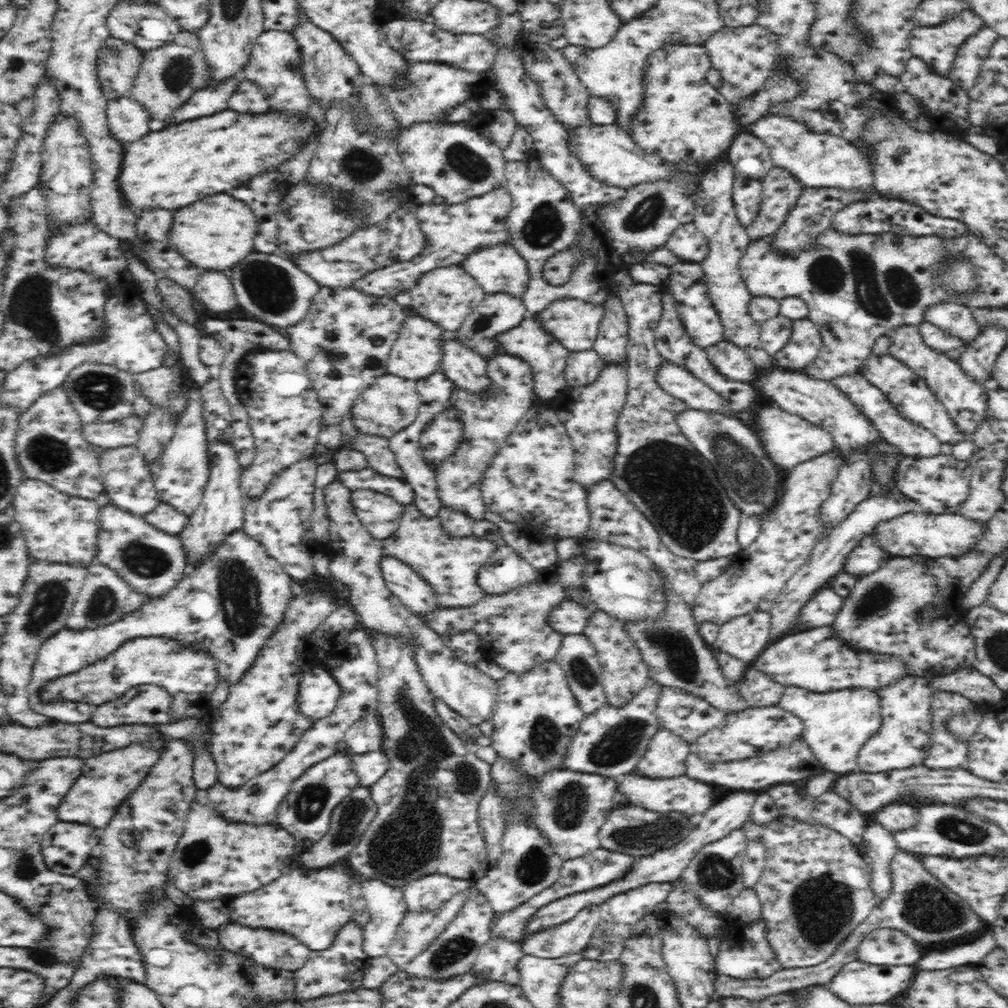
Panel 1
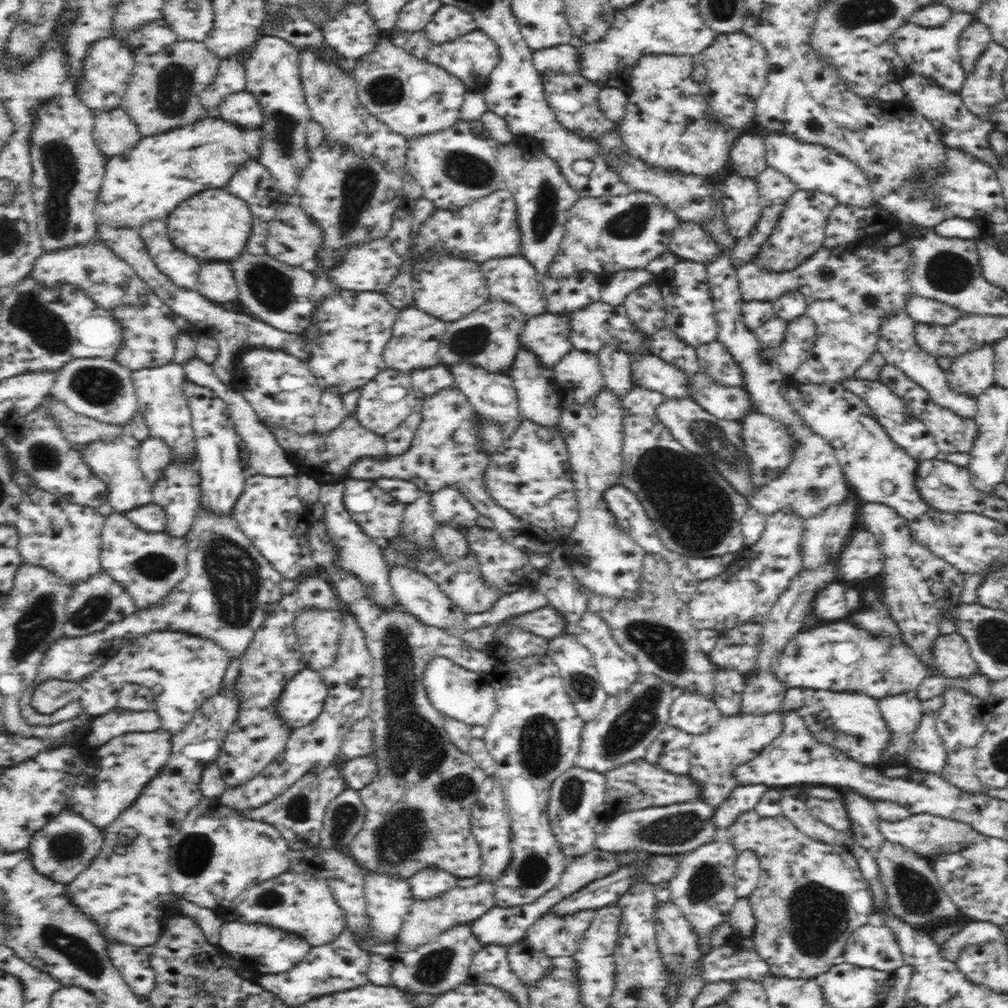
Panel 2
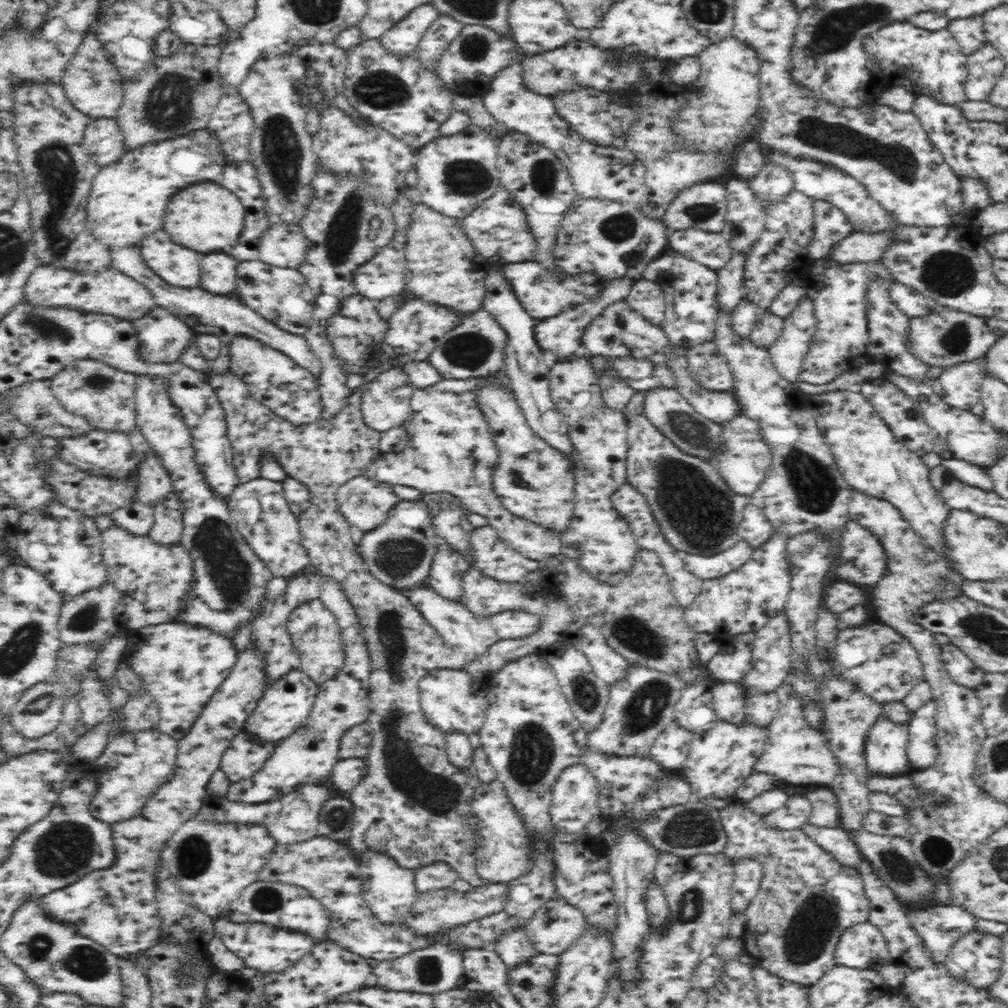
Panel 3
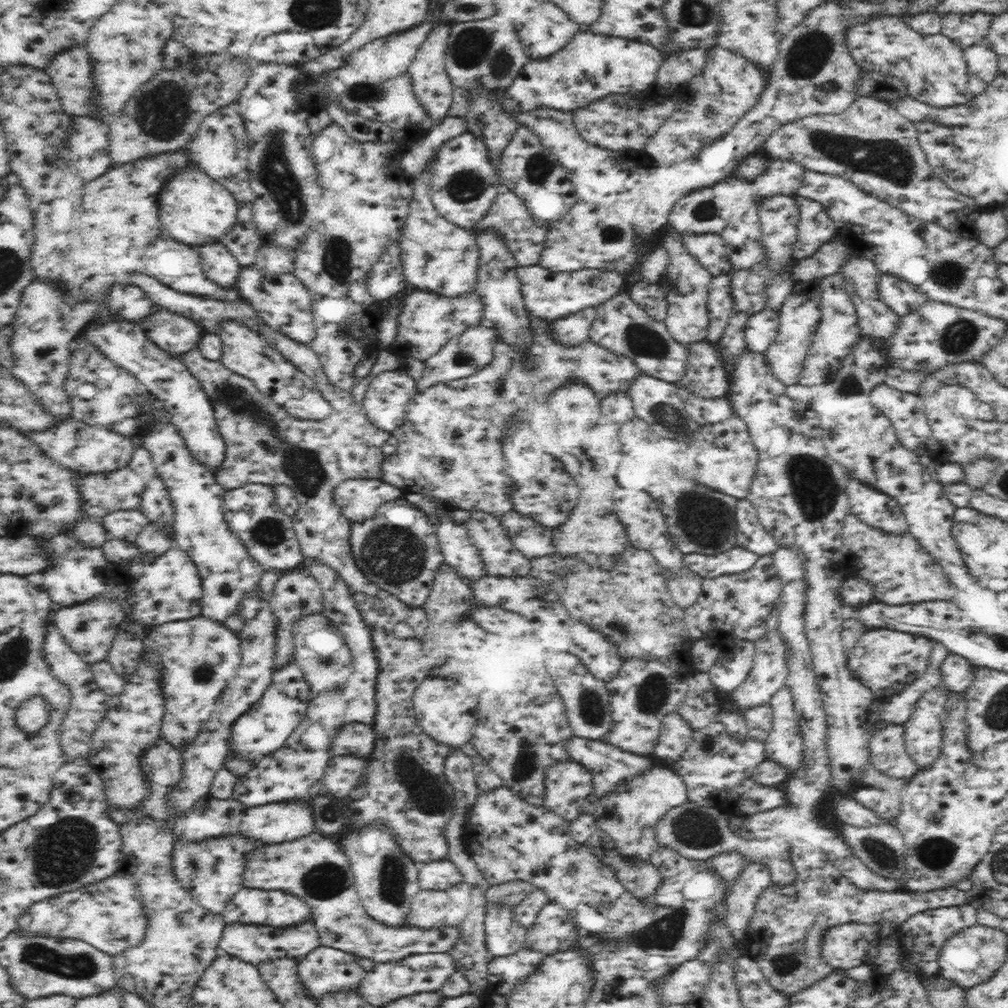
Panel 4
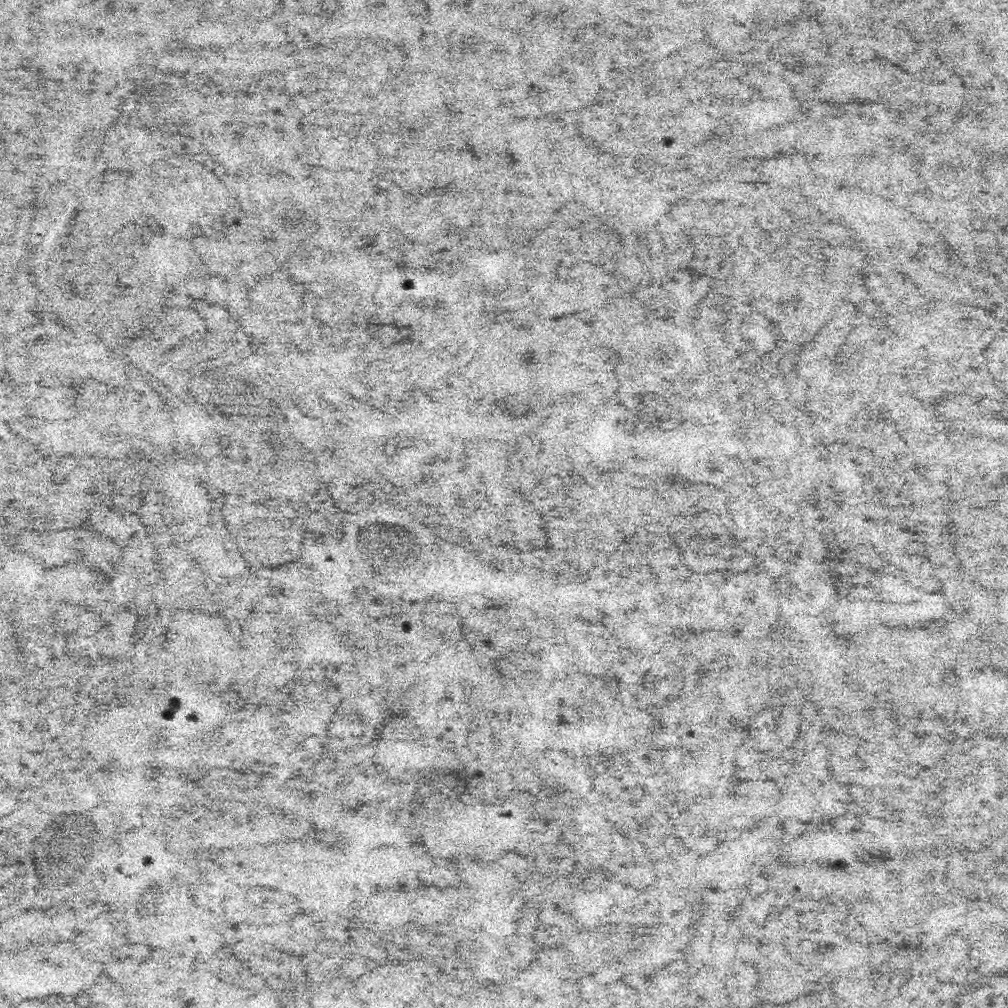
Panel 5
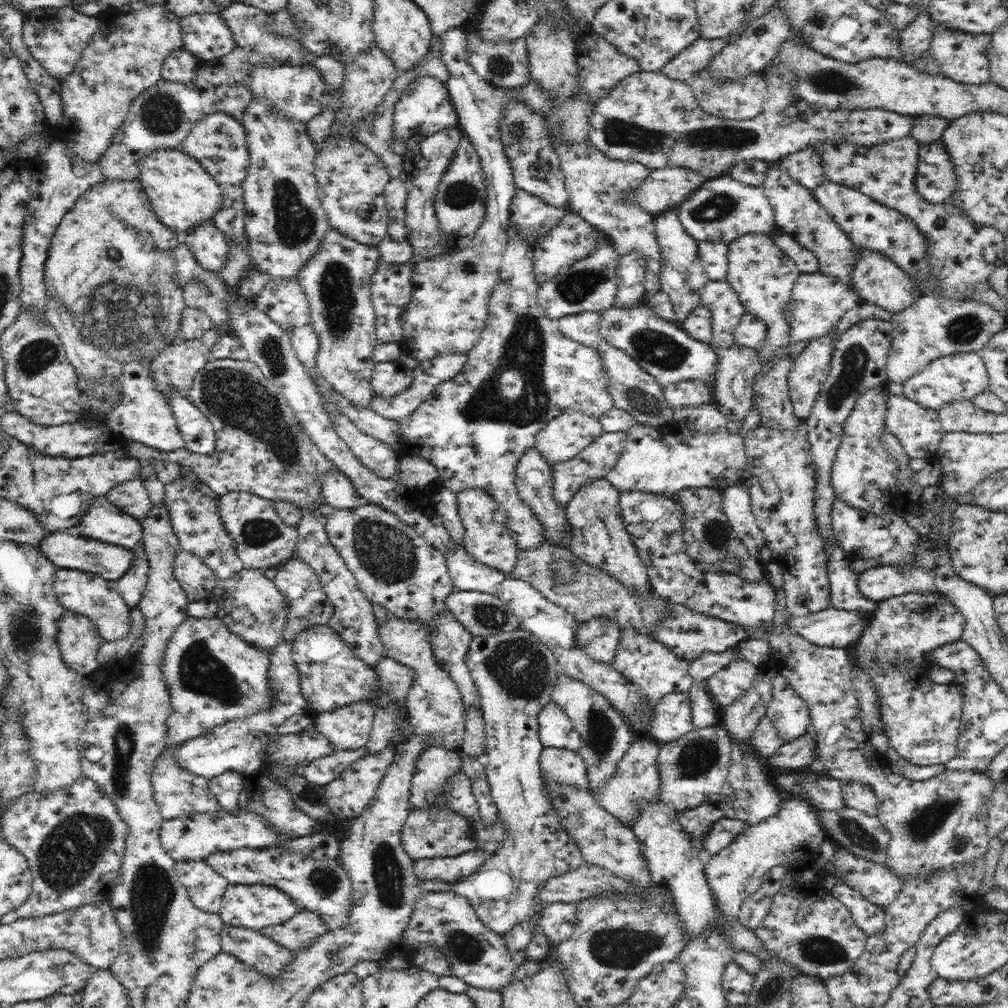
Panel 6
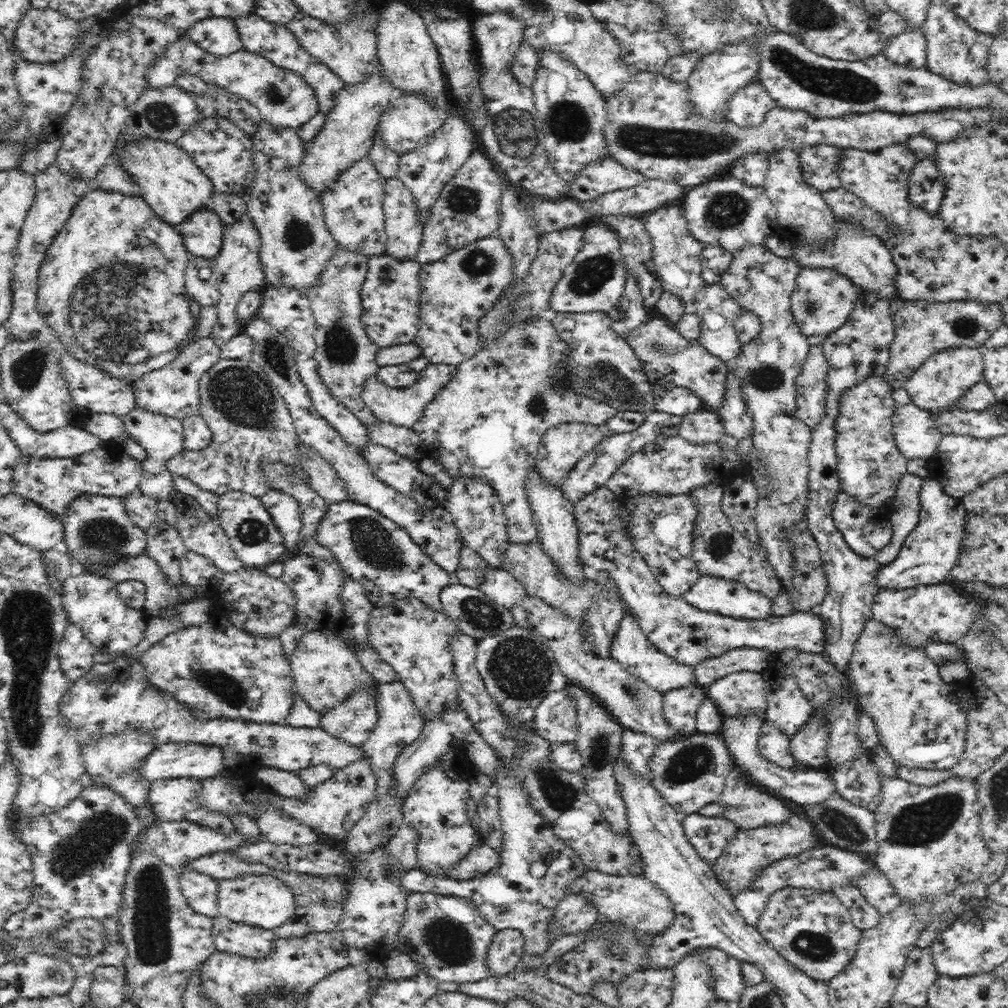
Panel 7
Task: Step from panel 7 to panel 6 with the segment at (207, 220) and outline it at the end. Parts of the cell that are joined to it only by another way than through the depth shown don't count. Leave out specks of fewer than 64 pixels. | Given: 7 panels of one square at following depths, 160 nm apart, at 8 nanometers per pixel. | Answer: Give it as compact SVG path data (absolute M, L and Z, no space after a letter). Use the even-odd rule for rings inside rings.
M213 221L205 222L194 229L194 234L186 238L190 251L196 260L209 271L219 273L227 266L230 258L230 244Z

